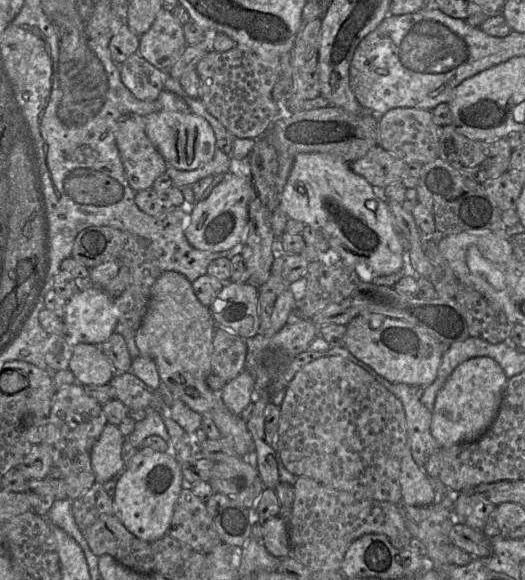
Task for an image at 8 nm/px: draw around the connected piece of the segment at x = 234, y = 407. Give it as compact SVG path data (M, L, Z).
M243 370L222 389L221 399L224 405L234 415L240 415L253 400L254 386L254 377L247 370Z

